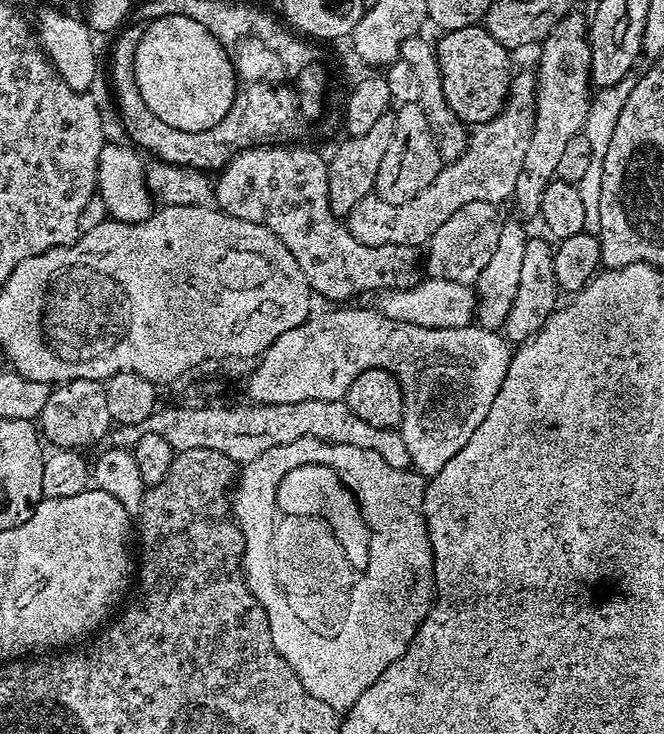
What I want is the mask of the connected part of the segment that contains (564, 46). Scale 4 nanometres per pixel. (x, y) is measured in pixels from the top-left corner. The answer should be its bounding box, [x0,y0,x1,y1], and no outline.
[510,10,592,217]

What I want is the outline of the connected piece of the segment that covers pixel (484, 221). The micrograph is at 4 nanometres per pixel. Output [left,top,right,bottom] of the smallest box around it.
[428,202,501,285]

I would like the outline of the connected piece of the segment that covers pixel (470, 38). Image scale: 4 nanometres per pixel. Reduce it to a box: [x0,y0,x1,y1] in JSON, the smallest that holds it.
[435,26,510,125]

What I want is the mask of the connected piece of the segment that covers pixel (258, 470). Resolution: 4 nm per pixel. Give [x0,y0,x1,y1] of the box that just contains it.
[232,436,436,714]

